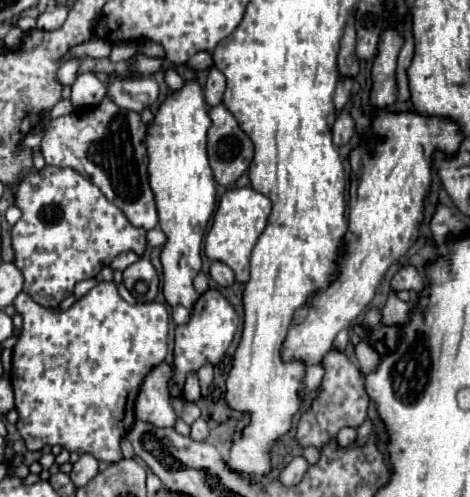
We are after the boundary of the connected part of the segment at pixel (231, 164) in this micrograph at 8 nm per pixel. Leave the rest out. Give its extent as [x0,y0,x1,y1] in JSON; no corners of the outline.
[208,106,254,186]

